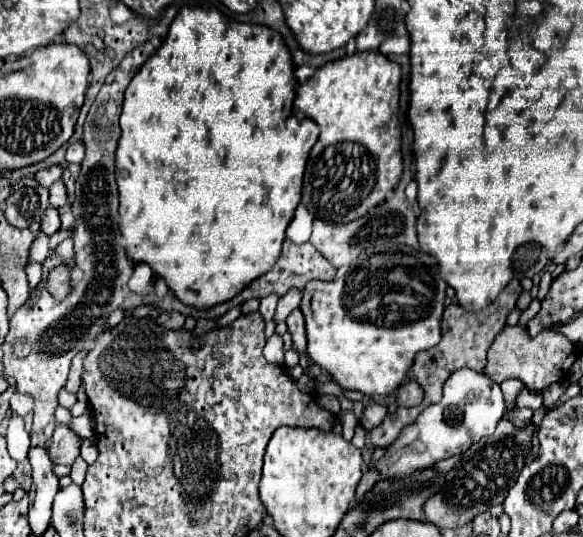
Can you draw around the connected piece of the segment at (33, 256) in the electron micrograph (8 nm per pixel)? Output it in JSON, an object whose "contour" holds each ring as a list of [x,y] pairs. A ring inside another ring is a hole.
{"contour":[[[40,234],[29,250],[29,263],[43,262],[49,255],[48,235]]]}

